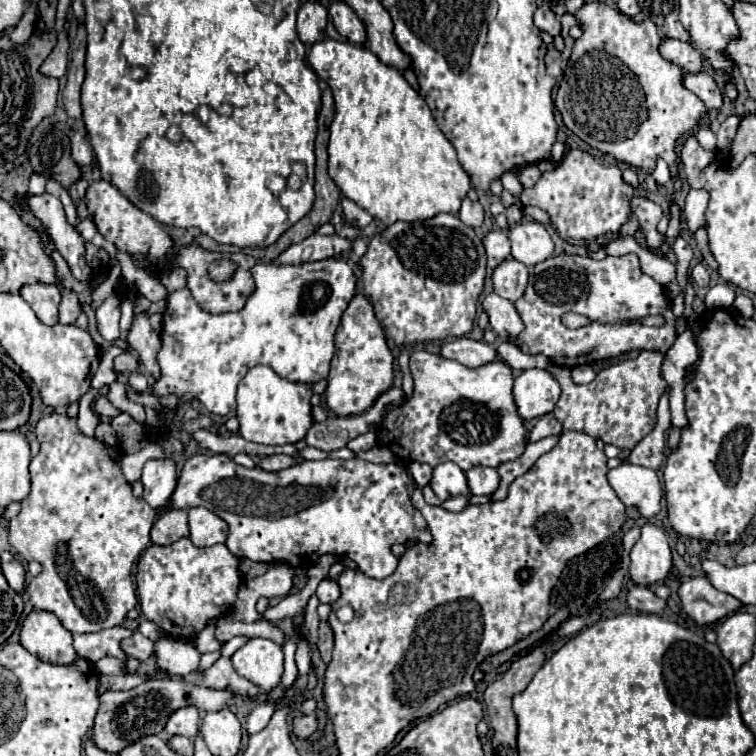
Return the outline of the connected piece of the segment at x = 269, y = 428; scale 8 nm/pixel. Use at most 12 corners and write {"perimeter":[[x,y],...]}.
{"perimeter":[[252,367],[236,417],[246,441],[284,445],[312,427],[312,385]]}

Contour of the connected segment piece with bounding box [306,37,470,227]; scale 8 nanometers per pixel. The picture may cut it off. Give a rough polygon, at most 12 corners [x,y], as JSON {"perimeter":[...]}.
{"perimeter":[[330,37],[328,175],[382,227],[458,213],[454,145],[404,75]]}

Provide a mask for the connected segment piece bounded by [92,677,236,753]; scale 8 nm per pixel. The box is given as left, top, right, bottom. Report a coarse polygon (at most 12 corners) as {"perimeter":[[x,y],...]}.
{"perimeter":[[180,677],[106,691],[92,739],[108,753],[162,733],[170,713],[226,709],[234,691]]}

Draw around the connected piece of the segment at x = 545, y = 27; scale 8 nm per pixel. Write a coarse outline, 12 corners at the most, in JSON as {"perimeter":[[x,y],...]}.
{"perimeter":[[538,7],[534,25],[552,37],[560,35],[560,21],[548,7]]}

